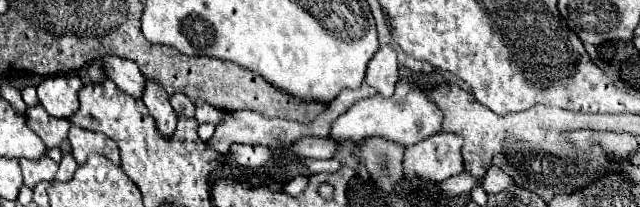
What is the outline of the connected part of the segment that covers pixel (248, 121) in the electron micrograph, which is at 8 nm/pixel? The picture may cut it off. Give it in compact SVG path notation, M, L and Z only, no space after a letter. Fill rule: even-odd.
M366 82L354 90L354 94L346 94L346 92L352 92L352 90L344 90L344 94L340 94L320 116L316 116L314 122L309 124L301 124L298 122L285 120L284 118L266 118L262 114L256 114L256 112L230 112L226 116L226 120L222 124L216 126L216 132L212 134L210 140L206 140L206 146L212 146L212 150L216 150L218 154L226 154L230 150L230 144L232 142L242 142L242 144L260 144L260 146L266 146L266 148L282 148L282 146L288 146L296 140L300 140L302 136L318 136L327 137L330 131L331 124L336 118L346 112L346 108L350 104L354 104L356 100L362 100L362 98L370 98L376 94L376 90L372 90L372 86L368 86Z

